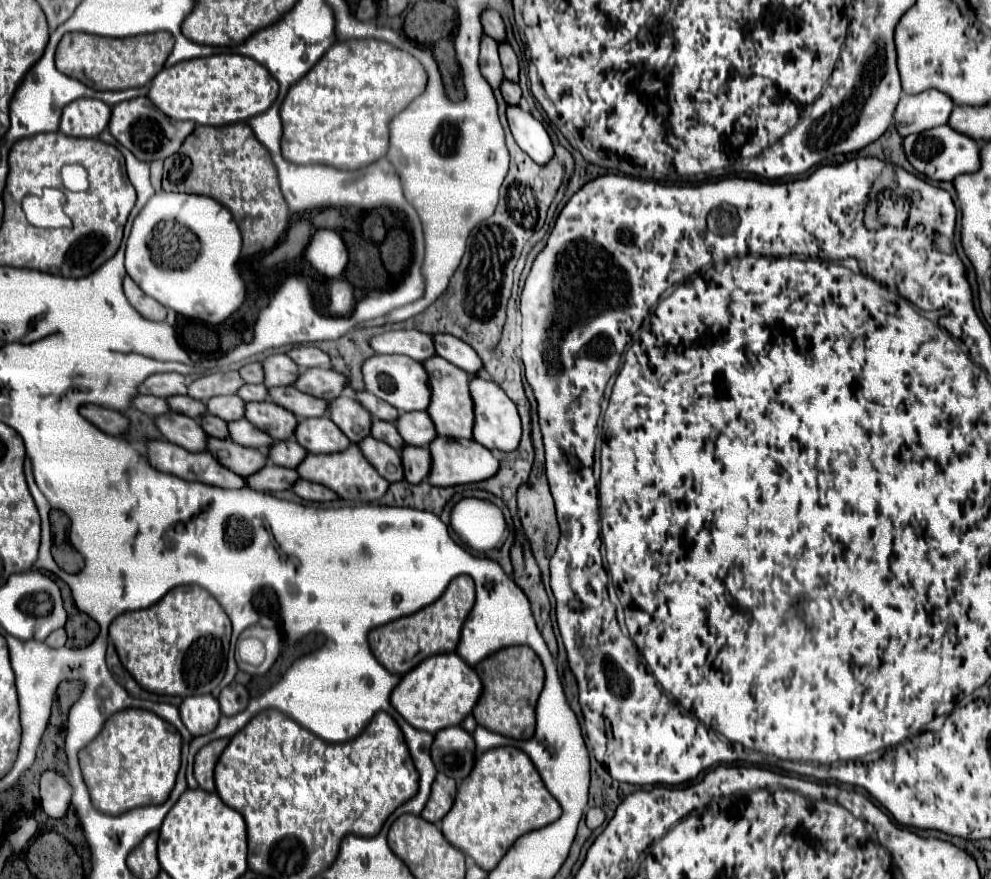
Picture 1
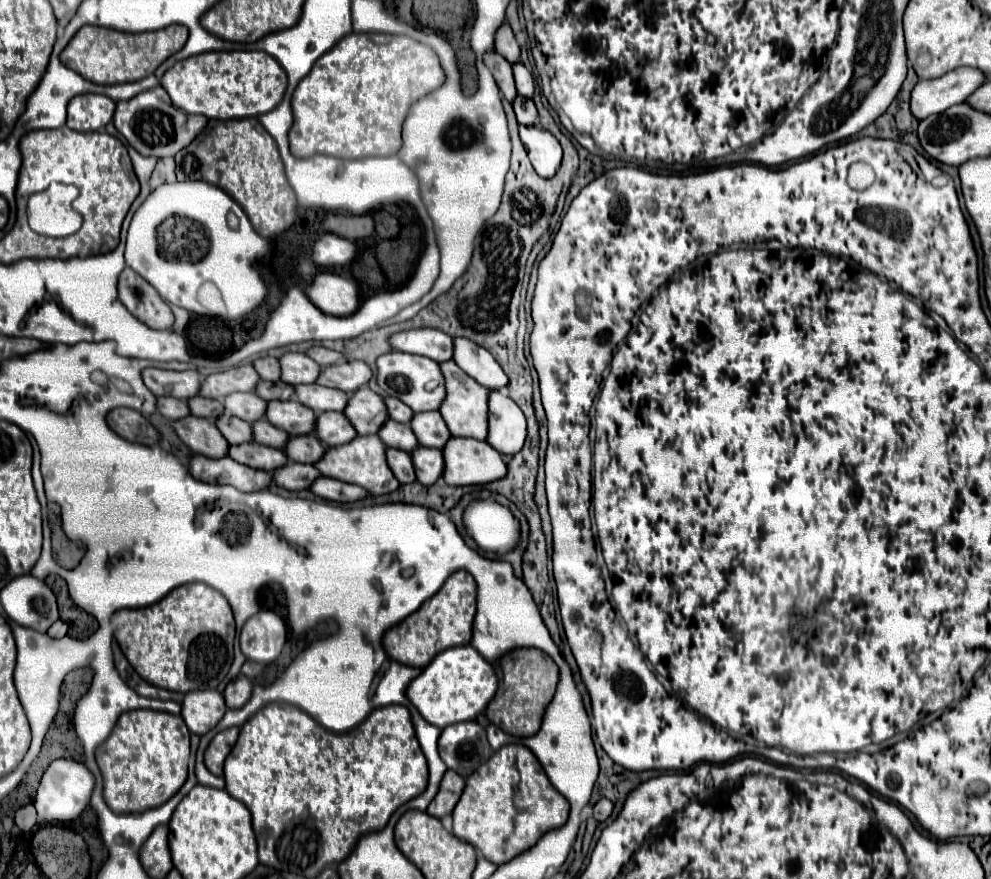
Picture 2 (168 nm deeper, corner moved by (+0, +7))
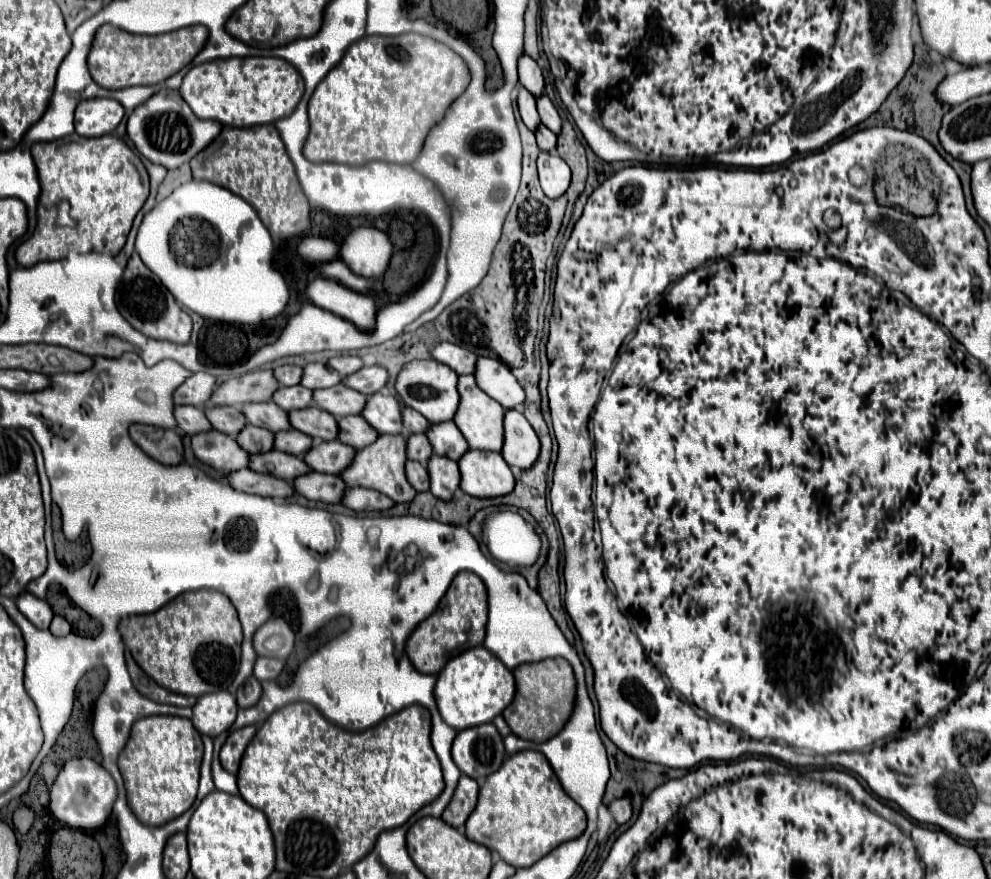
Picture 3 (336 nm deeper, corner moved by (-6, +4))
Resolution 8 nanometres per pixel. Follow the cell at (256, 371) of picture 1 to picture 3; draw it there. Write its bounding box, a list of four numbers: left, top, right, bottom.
[274,365,302,385]

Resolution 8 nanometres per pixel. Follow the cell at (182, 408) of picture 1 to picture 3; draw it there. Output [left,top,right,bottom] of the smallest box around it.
[204,407,246,437]

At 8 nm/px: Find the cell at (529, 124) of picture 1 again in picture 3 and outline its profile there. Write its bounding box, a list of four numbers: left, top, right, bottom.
[538,153,570,199]

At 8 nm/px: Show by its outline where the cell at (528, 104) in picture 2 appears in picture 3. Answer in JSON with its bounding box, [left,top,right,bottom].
[536,125,558,151]

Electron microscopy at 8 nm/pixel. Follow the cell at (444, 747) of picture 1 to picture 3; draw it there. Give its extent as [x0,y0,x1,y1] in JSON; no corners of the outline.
[452,723,504,781]

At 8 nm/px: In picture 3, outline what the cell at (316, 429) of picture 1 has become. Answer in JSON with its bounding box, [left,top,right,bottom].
[338,415,378,449]

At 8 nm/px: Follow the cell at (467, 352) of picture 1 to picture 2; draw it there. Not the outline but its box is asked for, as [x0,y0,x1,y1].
[452,338,508,390]

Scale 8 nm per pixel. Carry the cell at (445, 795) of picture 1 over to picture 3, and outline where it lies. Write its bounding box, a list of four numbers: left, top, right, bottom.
[442,775,478,827]

